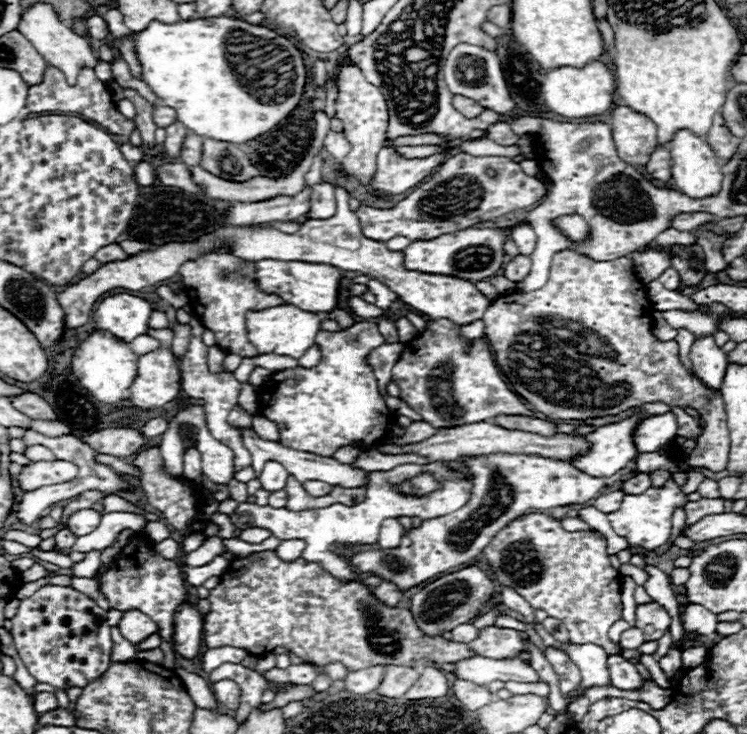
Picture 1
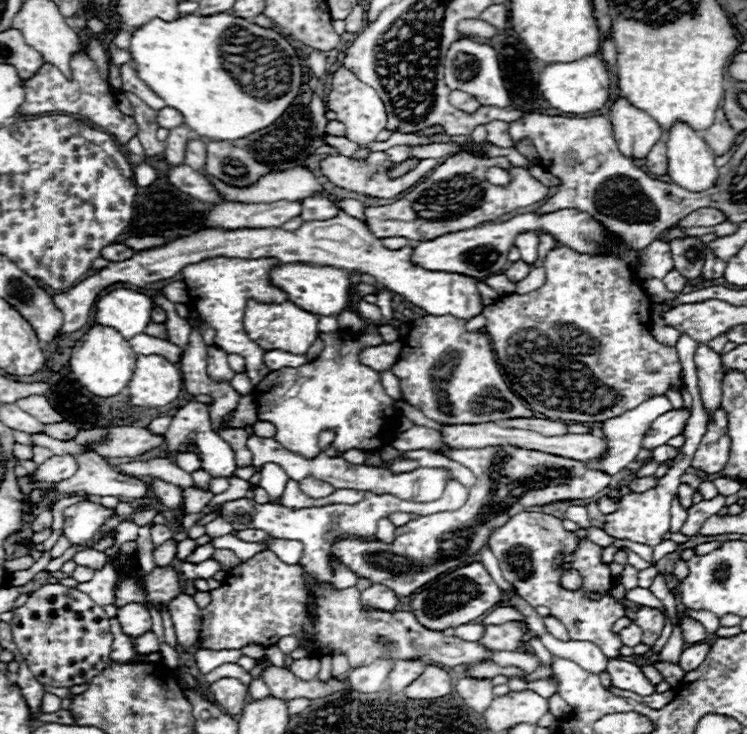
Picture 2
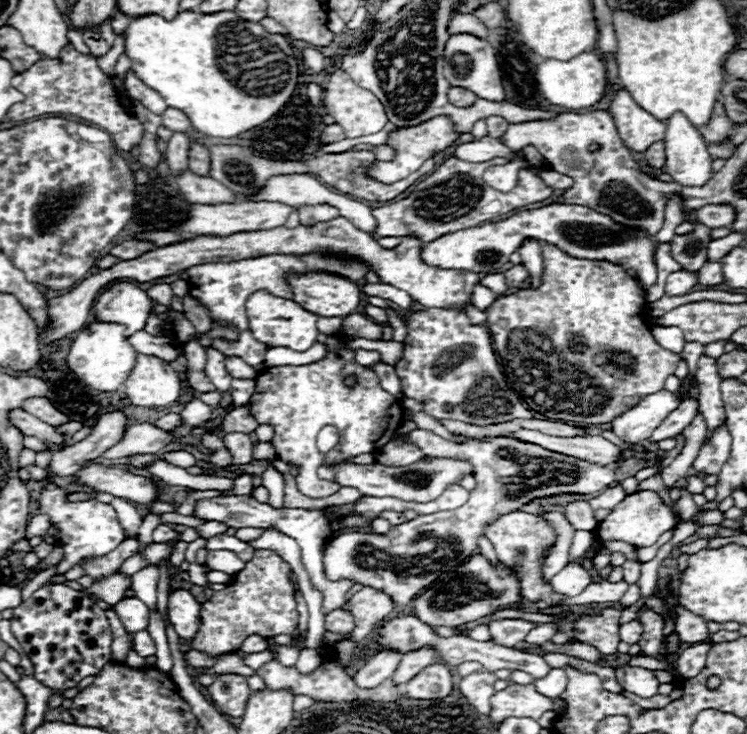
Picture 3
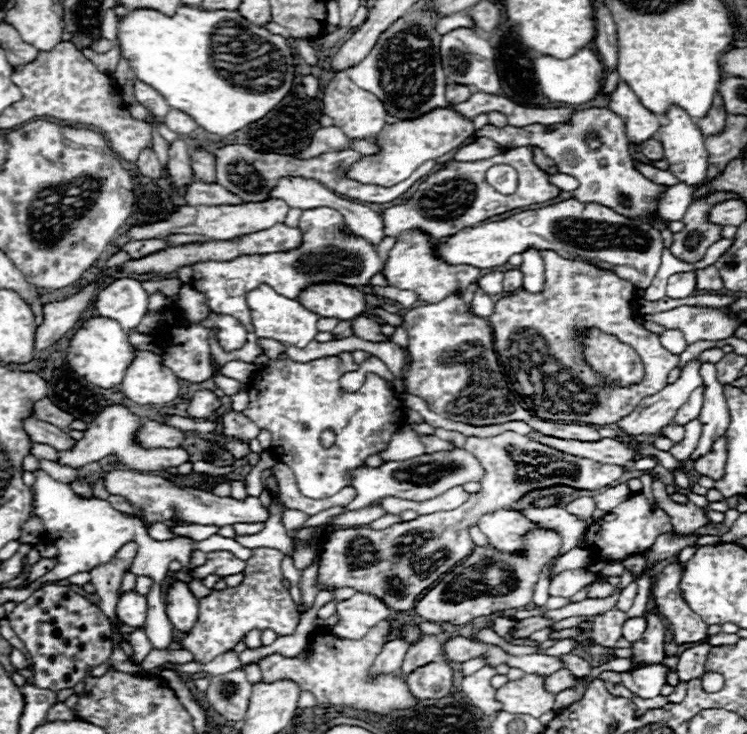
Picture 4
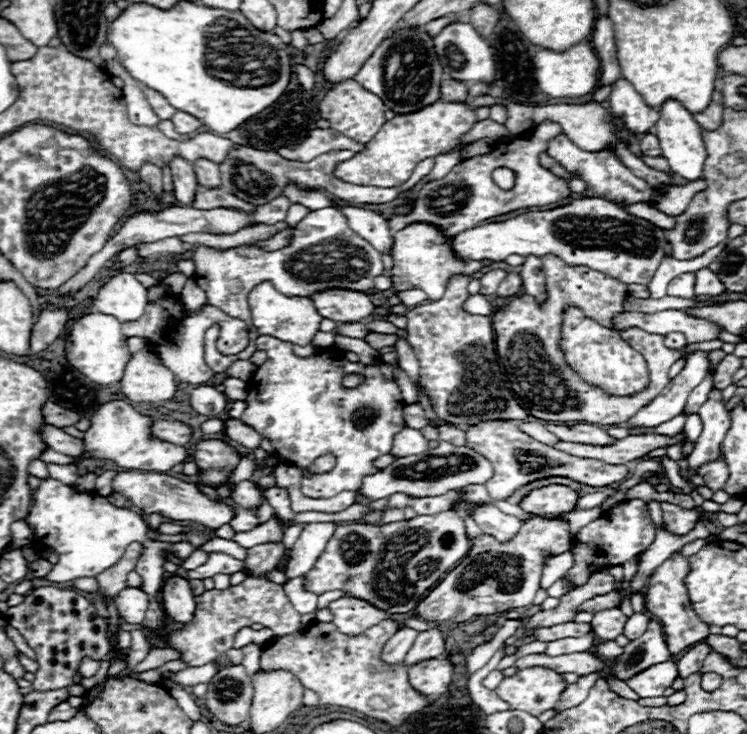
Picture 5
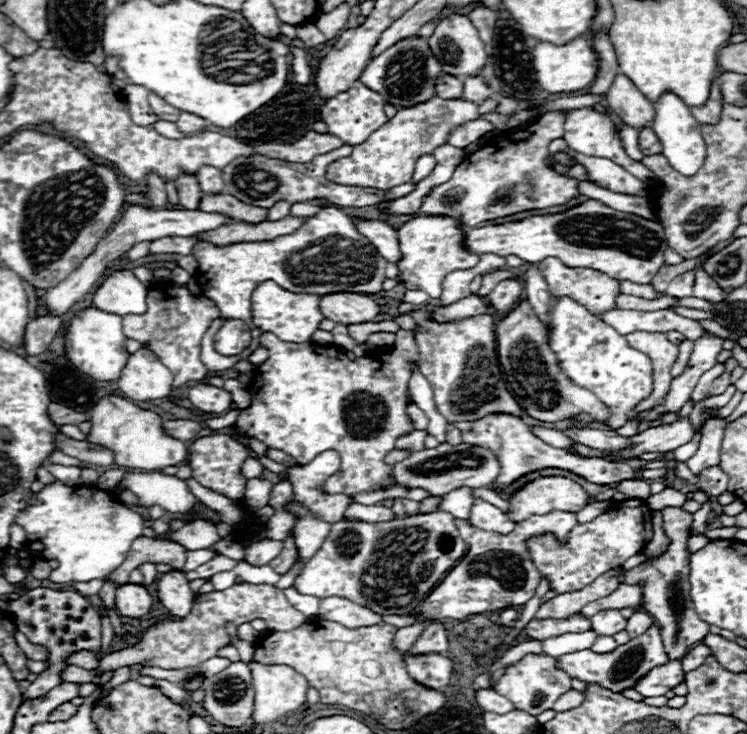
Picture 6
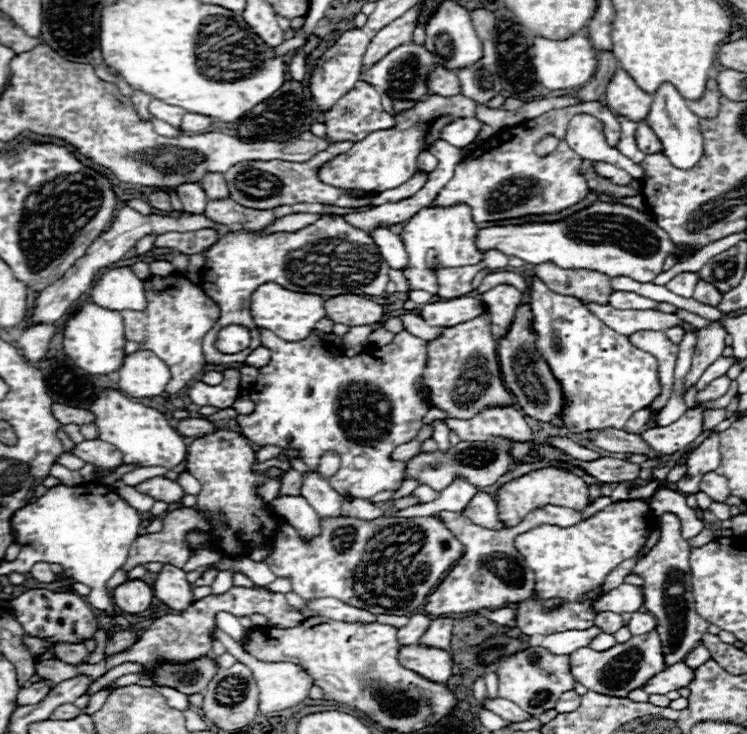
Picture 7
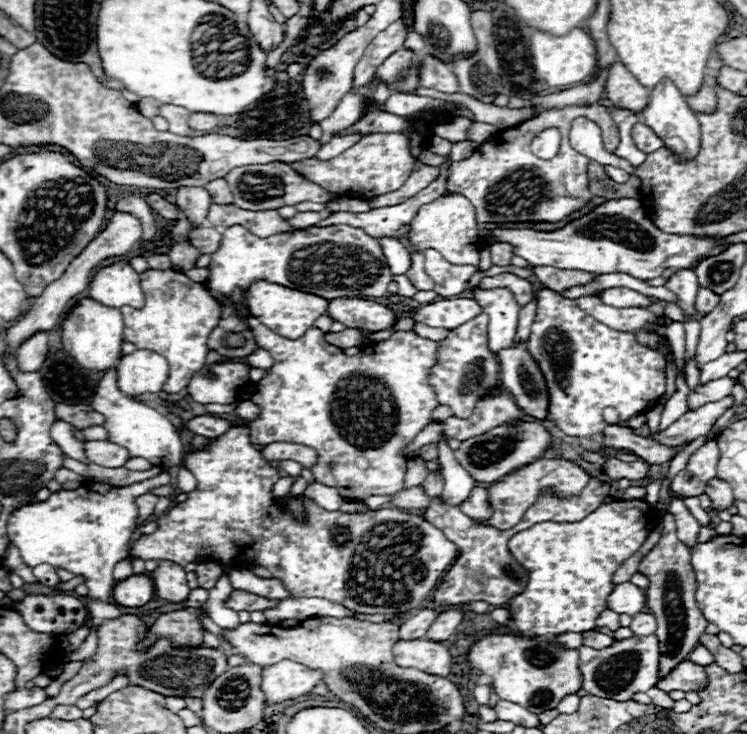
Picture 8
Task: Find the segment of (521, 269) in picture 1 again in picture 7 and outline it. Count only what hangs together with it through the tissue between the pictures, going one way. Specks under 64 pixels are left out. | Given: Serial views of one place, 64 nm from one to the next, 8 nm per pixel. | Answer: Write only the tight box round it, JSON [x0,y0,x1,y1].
[480,286,522,342]

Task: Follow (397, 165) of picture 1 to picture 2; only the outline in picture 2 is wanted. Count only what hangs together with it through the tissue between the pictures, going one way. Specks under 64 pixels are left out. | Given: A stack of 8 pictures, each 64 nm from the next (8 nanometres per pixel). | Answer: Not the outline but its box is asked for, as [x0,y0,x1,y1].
[318,152,438,198]

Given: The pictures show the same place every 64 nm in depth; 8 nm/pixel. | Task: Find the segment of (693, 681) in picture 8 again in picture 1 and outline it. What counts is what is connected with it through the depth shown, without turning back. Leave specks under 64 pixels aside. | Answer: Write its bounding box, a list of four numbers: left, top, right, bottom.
[608,656,644,690]

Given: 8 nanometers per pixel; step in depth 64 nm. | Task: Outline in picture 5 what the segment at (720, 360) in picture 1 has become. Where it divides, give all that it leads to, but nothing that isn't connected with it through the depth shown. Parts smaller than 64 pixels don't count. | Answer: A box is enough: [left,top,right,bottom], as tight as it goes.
[686,390,730,470]

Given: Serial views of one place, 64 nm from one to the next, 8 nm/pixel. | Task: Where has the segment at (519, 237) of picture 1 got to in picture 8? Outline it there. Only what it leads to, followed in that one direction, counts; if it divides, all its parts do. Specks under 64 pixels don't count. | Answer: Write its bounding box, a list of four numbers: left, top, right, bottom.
[528,288,672,438]

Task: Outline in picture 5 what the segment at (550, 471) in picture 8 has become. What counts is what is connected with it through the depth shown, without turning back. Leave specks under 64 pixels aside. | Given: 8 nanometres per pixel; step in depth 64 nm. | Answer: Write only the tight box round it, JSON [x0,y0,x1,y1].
[518,484,578,514]

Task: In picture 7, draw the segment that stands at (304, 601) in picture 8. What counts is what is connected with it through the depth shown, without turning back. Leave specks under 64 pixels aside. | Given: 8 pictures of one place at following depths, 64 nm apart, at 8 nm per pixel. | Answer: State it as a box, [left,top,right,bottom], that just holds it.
[300,598,376,622]

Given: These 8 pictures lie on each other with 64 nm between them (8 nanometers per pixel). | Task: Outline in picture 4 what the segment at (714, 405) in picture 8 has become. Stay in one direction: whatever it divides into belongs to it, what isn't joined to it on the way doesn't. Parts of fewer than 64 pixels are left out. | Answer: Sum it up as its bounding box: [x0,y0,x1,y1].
[530,434,636,466]

